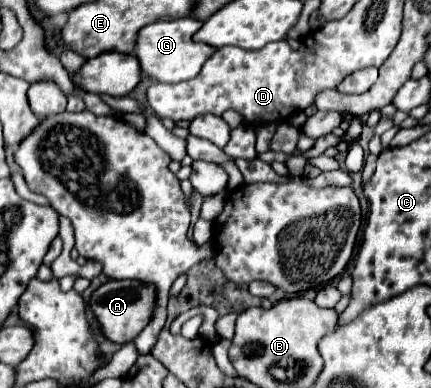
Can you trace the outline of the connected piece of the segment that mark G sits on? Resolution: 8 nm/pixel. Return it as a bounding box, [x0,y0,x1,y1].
[134,16,214,84]

